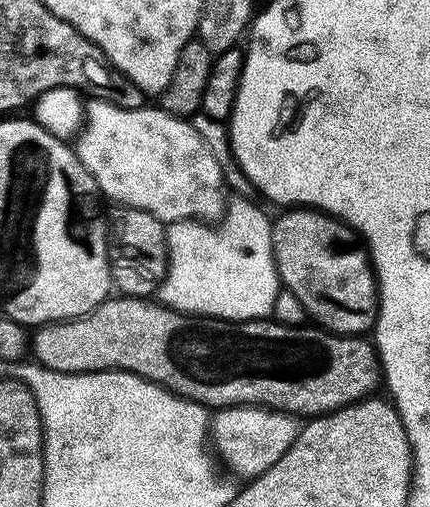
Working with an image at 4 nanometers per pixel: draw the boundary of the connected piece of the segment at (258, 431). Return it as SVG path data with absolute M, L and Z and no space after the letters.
M235 406L219 410L213 415L210 428L212 446L217 457L226 461L227 468L231 470L229 473L235 479L246 478L245 480L259 478L268 472L268 468L280 464L292 444L296 444L299 433L300 422L295 415L281 414L279 410L257 406Z

